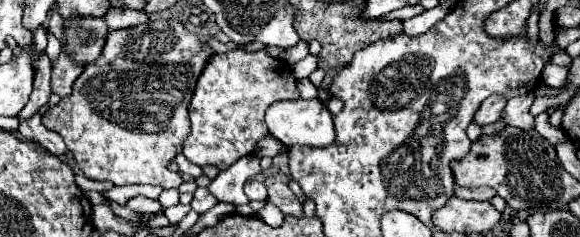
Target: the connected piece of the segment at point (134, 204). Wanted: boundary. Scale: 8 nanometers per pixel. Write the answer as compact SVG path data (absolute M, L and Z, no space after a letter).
M136 195L132 197L128 203L126 203L128 209L136 211L136 213L156 213L160 211L160 203L156 199L148 199L148 197L142 197L142 195Z

